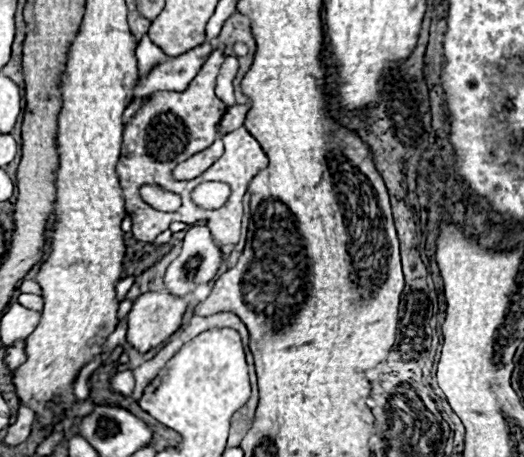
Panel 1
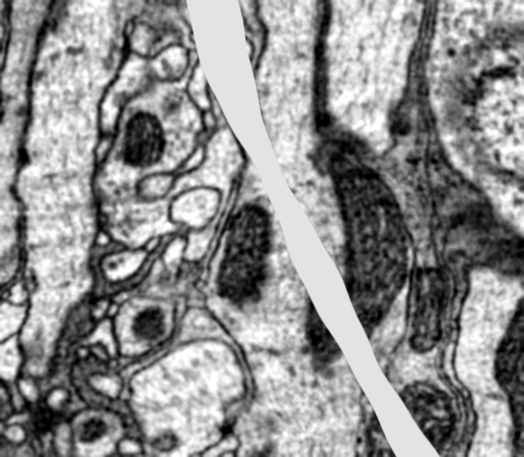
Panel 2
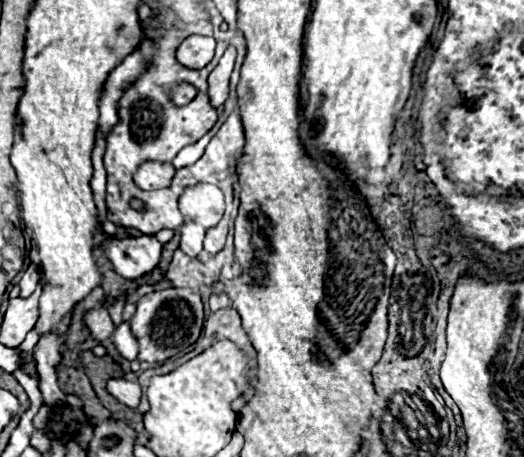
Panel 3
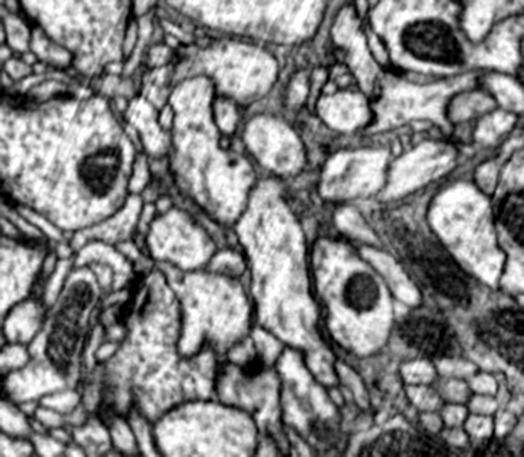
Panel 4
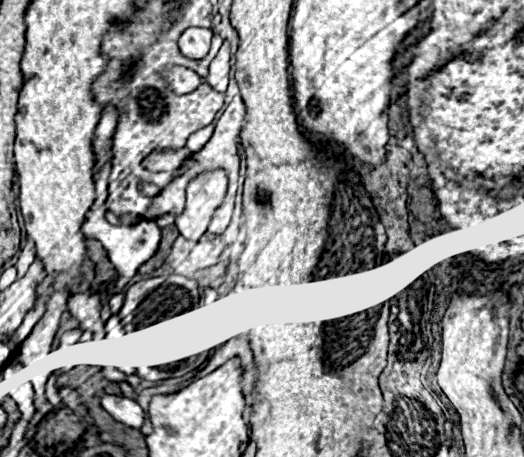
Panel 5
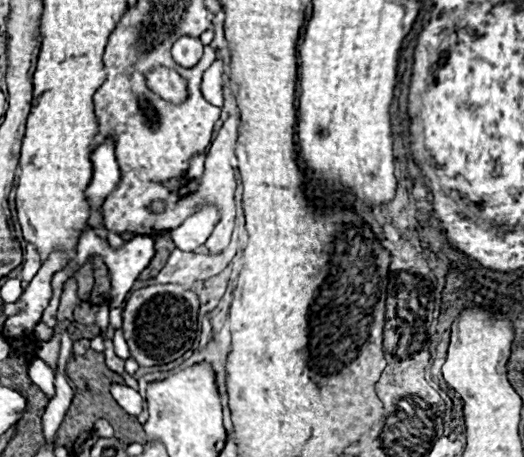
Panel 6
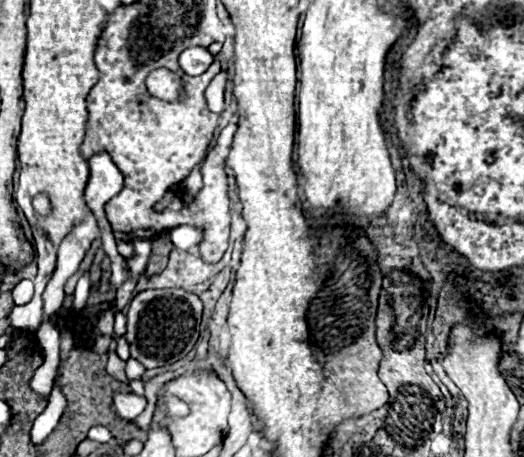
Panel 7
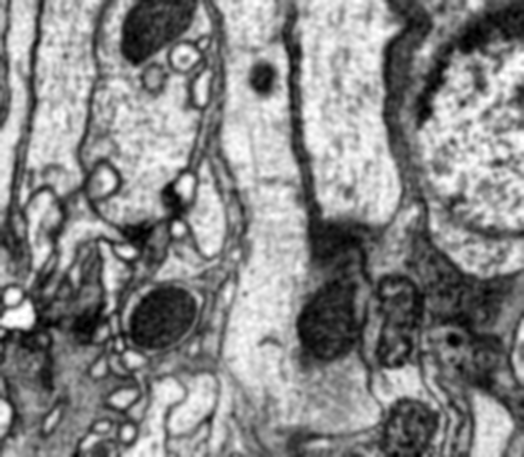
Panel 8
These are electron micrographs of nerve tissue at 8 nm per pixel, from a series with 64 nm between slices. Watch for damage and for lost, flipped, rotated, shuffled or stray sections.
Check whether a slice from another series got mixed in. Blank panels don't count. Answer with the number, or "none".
4

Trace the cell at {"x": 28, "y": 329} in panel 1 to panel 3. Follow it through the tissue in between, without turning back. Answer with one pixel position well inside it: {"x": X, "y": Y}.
{"x": 21, "y": 318}

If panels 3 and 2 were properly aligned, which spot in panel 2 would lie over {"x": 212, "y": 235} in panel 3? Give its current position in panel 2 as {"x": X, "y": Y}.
{"x": 195, "y": 242}

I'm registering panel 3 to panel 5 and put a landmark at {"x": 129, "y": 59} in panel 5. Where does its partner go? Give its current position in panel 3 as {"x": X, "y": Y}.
{"x": 126, "y": 63}

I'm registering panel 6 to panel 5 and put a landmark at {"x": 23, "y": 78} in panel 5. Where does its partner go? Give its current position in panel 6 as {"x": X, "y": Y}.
{"x": 36, "y": 89}

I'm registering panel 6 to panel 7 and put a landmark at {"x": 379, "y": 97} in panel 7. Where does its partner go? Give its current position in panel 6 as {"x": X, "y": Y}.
{"x": 382, "y": 95}

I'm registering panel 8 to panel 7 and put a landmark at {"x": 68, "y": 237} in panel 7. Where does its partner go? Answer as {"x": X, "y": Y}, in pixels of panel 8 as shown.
{"x": 63, "y": 241}

